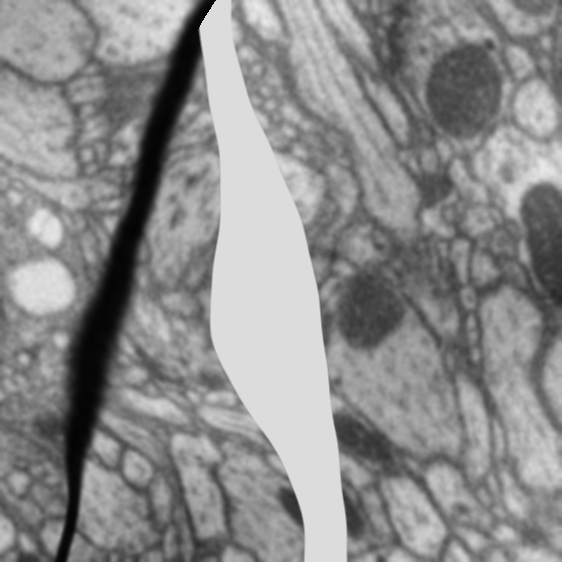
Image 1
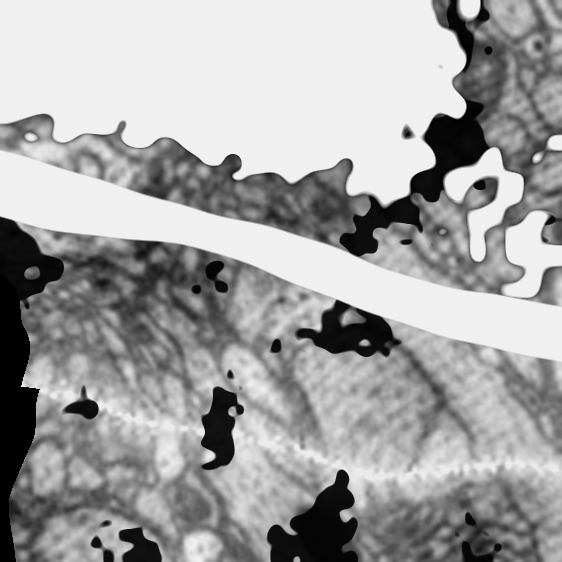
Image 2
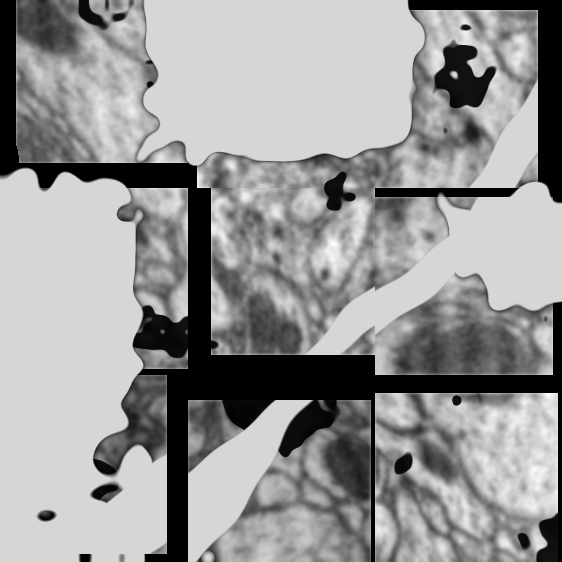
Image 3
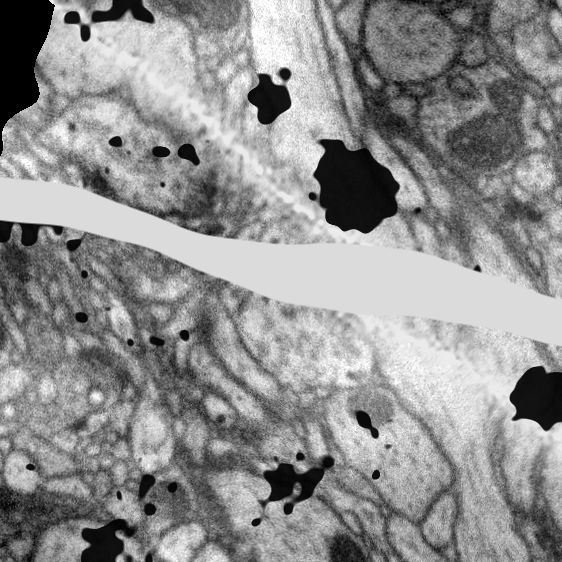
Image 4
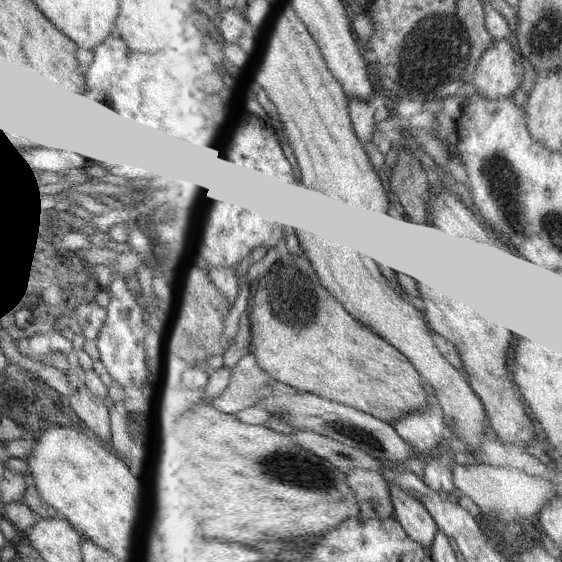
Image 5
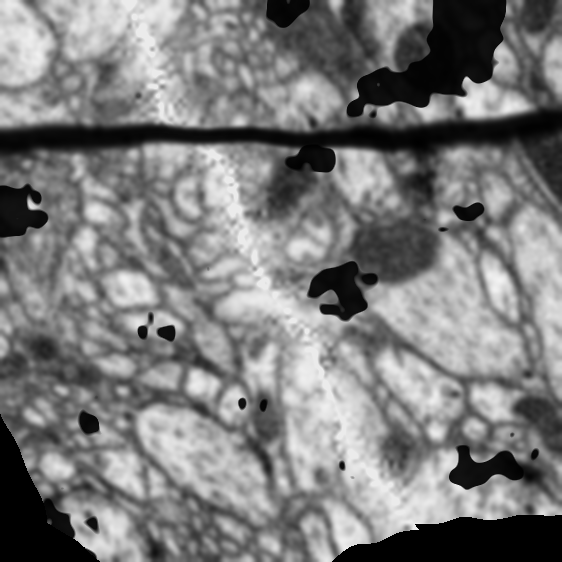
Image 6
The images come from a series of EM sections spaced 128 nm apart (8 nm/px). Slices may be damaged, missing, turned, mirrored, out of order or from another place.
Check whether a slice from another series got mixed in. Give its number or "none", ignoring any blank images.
none

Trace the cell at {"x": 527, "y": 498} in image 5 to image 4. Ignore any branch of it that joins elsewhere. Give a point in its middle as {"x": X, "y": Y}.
{"x": 409, "y": 542}

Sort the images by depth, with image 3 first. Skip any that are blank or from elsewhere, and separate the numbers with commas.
3, 6, 1, 5, 4, 2

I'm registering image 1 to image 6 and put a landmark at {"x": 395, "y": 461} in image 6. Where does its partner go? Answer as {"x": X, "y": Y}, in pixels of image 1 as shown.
{"x": 366, "y": 539}

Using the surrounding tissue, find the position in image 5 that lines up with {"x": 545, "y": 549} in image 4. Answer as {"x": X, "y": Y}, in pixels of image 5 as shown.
{"x": 529, "y": 445}

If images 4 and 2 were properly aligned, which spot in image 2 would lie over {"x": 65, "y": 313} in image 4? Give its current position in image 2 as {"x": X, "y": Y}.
{"x": 60, "y": 314}

